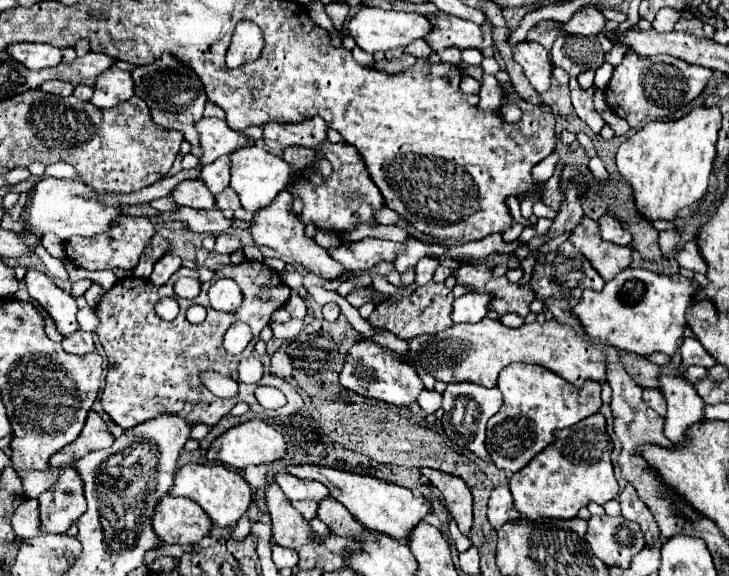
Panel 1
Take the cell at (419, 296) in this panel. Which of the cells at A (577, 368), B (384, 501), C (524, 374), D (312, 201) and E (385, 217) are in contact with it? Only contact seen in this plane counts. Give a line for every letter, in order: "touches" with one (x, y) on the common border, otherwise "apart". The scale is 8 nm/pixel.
A: touches (430, 333)
B: apart
C: apart
D: apart
E: apart

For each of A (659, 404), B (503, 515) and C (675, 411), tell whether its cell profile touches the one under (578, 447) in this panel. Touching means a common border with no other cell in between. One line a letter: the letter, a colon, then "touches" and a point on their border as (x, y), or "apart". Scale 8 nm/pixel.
A: apart
B: touches (513, 501)
C: apart

